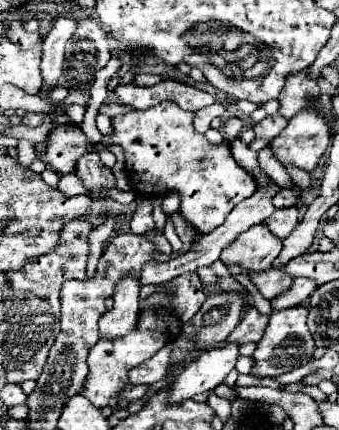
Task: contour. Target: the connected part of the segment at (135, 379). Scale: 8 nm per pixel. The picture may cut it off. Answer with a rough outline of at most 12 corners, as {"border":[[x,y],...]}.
{"border":[[172,344],[132,368],[130,384],[154,384],[166,376]]}

